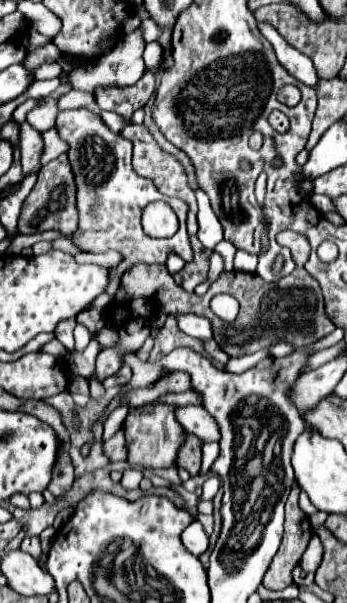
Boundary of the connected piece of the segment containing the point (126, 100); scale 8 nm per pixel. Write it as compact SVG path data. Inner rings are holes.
M146 70L146 74L134 86L100 88L96 90L94 96L96 96L100 110L112 110L120 114L126 122L130 122L134 110L140 108L140 104L146 104L152 92L154 92L154 72Z

